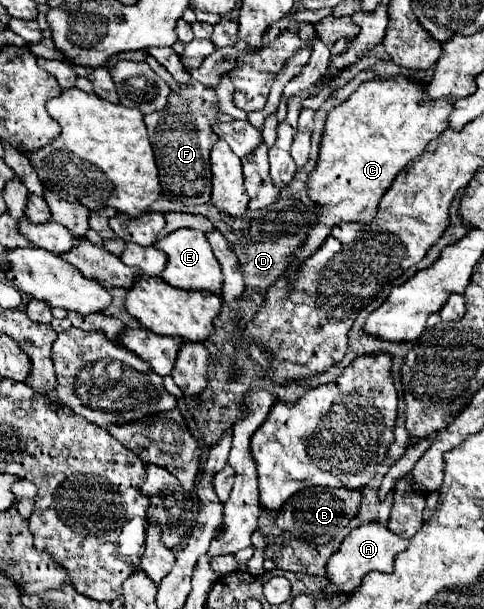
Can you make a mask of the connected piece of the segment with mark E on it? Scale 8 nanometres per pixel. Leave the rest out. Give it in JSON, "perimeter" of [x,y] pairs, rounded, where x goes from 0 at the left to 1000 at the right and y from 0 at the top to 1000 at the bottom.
{"perimeter":[[[395,374],[362,378],[337,394],[329,394],[324,407],[349,420],[345,440],[333,447],[333,456],[341,463],[349,463],[362,473],[378,473],[378,476],[436,476],[444,483],[457,483],[457,470],[461,470],[457,433],[440,420],[428,388],[415,378],[395,378]]]}

